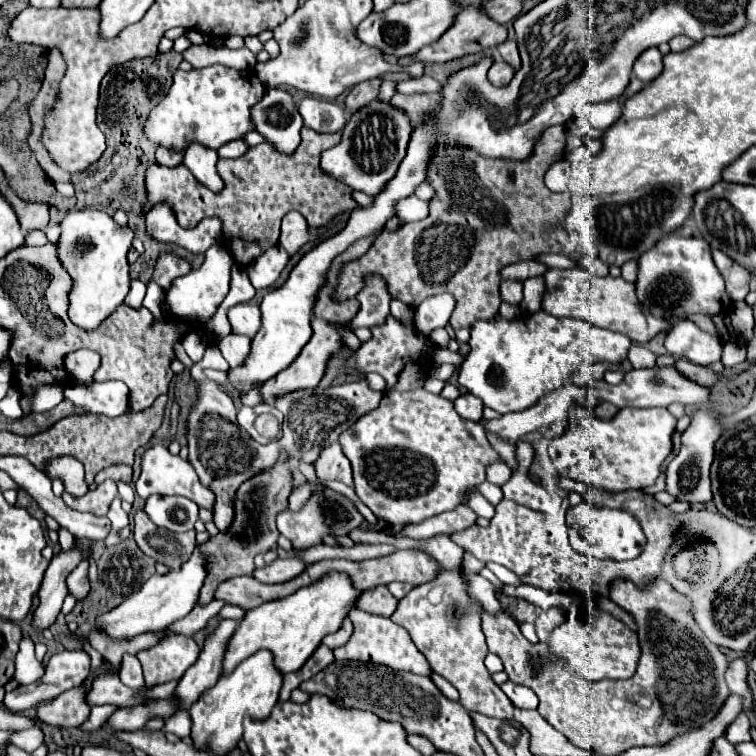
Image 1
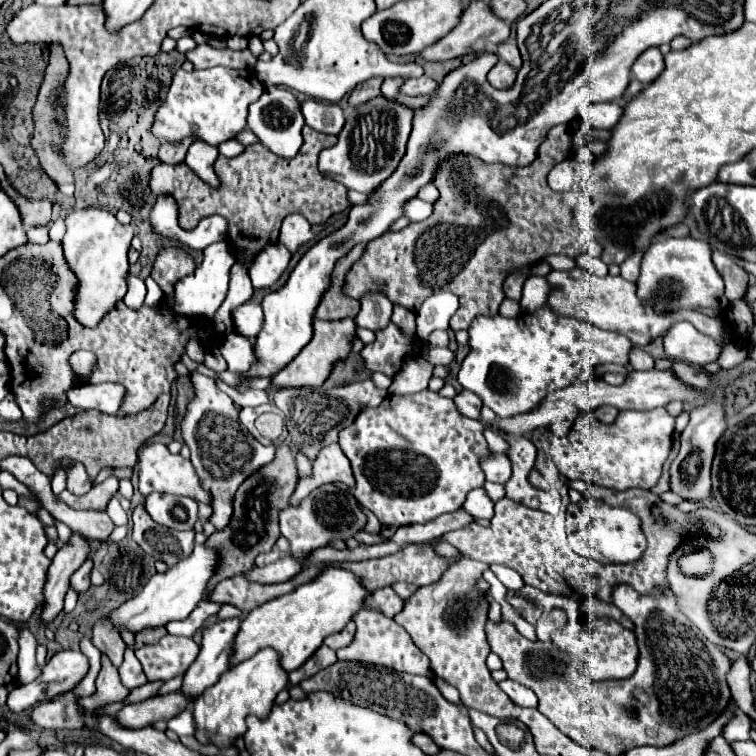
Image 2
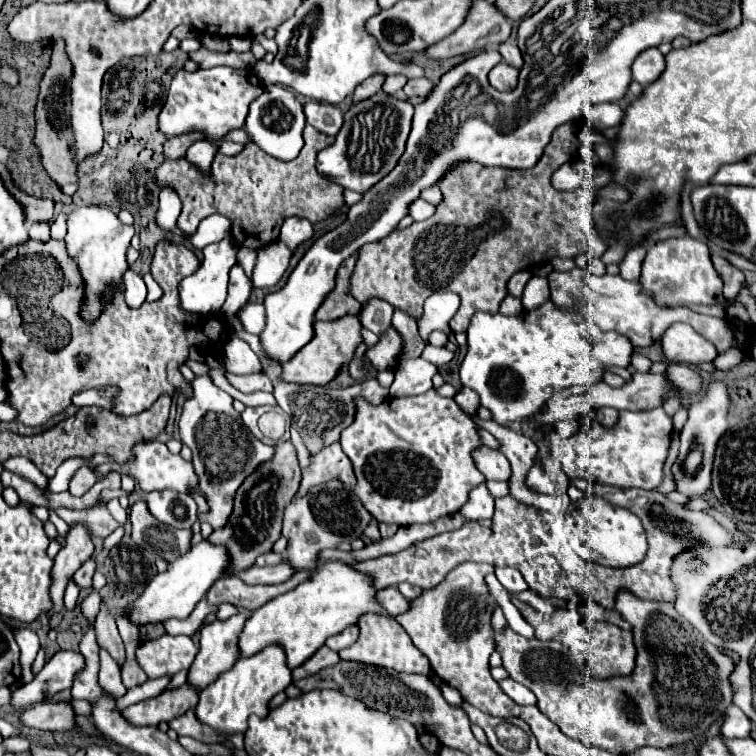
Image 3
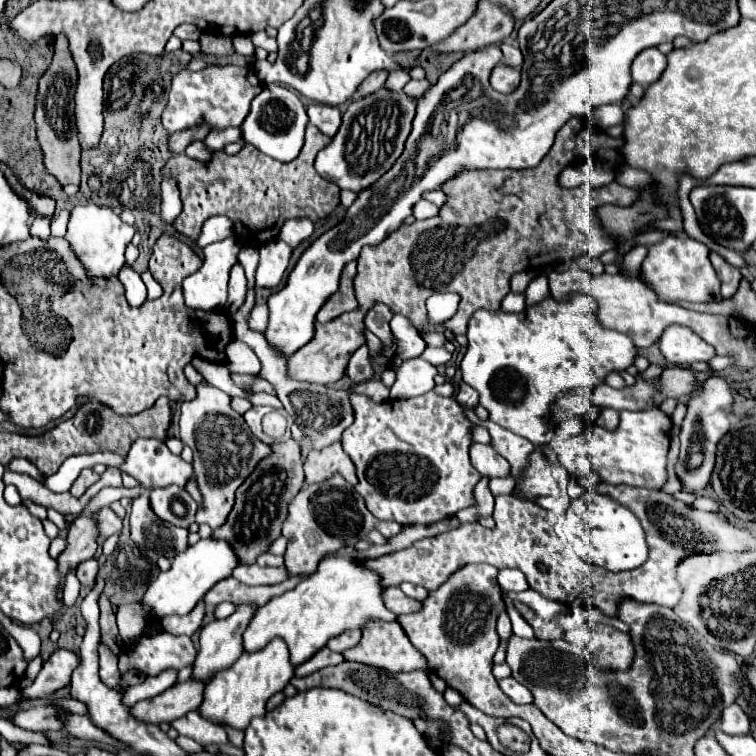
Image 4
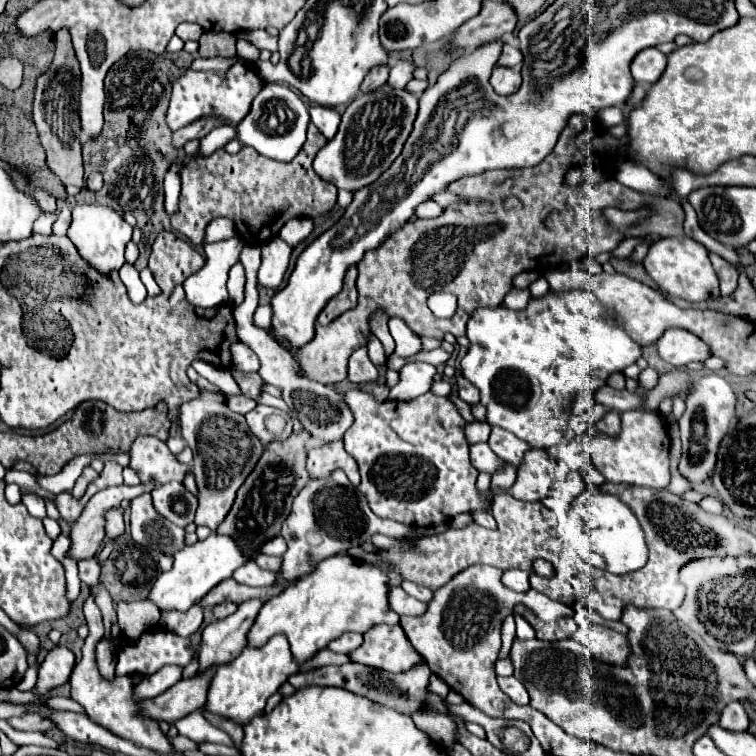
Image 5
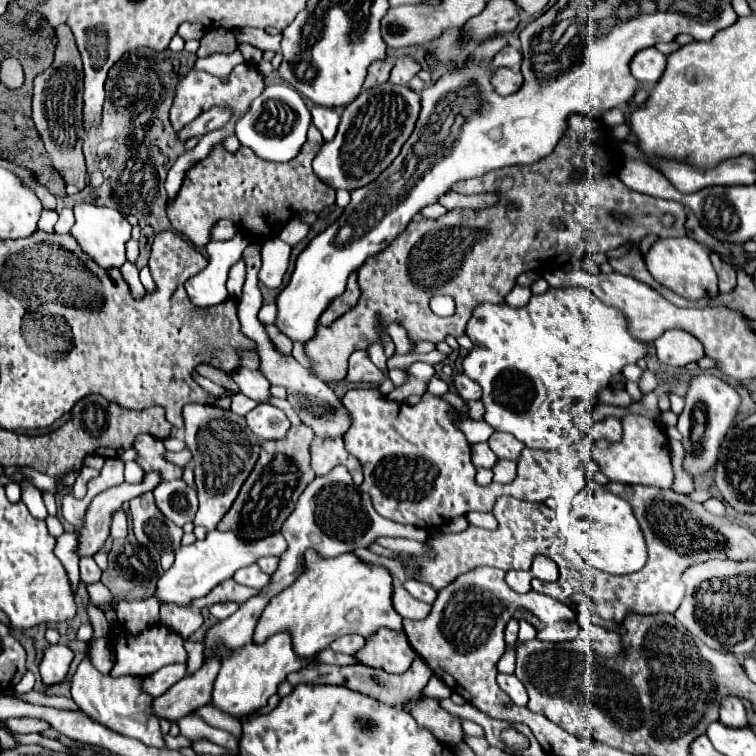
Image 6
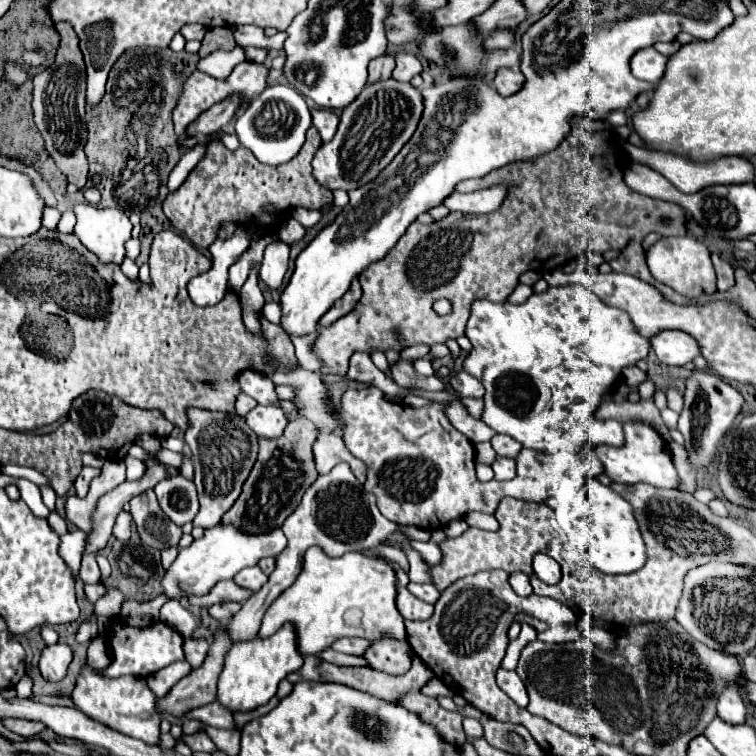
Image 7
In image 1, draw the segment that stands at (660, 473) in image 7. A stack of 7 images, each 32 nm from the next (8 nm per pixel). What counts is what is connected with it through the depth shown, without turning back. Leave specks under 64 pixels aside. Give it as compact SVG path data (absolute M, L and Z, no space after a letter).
M576 406L564 436L548 446L548 454L560 476L582 480L588 486L620 492L648 488L660 476L660 466L672 452L676 418L666 408L622 408L612 420L598 420L590 410Z

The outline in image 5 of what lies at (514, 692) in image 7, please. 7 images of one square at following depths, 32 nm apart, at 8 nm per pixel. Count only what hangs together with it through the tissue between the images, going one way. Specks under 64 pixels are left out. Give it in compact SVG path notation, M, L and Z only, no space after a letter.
M498 676L498 684L500 684L502 692L508 694L516 704L524 706L530 702L530 696L528 696L524 684L520 680L516 680L514 676Z

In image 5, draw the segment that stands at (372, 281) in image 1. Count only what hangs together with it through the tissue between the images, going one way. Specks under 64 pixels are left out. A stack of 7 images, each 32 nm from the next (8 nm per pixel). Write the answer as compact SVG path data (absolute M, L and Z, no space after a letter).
M376 312L376 316L372 316L372 332L382 342L386 356L390 356L394 352L394 340L388 332L388 316L384 312Z

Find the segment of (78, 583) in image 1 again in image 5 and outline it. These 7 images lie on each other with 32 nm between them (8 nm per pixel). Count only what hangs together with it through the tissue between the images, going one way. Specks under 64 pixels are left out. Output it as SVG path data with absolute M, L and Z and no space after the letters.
M94 558L80 560L78 568L80 568L80 580L84 584L88 584L88 586L98 584L98 580L100 580L100 566L98 566L98 562Z

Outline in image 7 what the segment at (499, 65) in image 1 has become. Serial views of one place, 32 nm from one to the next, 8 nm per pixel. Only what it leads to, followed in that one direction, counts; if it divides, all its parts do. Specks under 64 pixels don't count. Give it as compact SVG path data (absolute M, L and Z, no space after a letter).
M504 68L496 72L496 78L492 84L500 96L512 96L524 86L524 74L520 70Z

